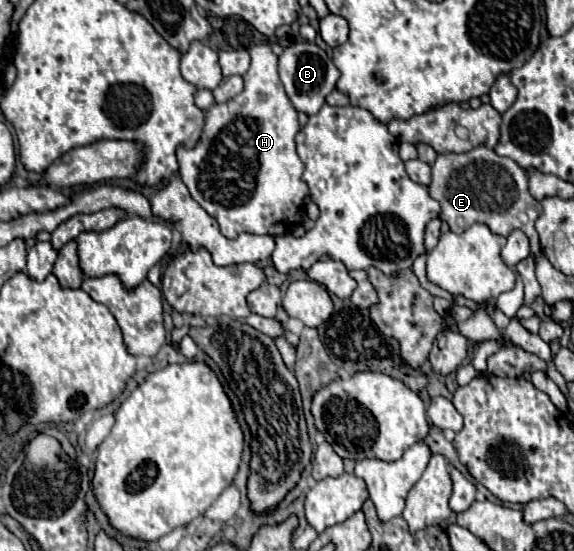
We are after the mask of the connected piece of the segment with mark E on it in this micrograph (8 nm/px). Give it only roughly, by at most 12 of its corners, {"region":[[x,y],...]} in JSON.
{"region":[[493,148],[437,154],[429,194],[453,232],[519,228],[543,254],[527,172]]}

